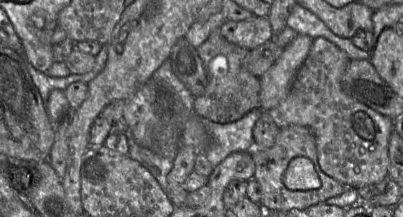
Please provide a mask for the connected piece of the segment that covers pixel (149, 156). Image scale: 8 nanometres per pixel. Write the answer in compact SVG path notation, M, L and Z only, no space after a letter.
M128 127L126 135L129 144L129 156L147 168L167 193L167 176L172 169L173 159L138 145L132 138L130 132L128 132Z

